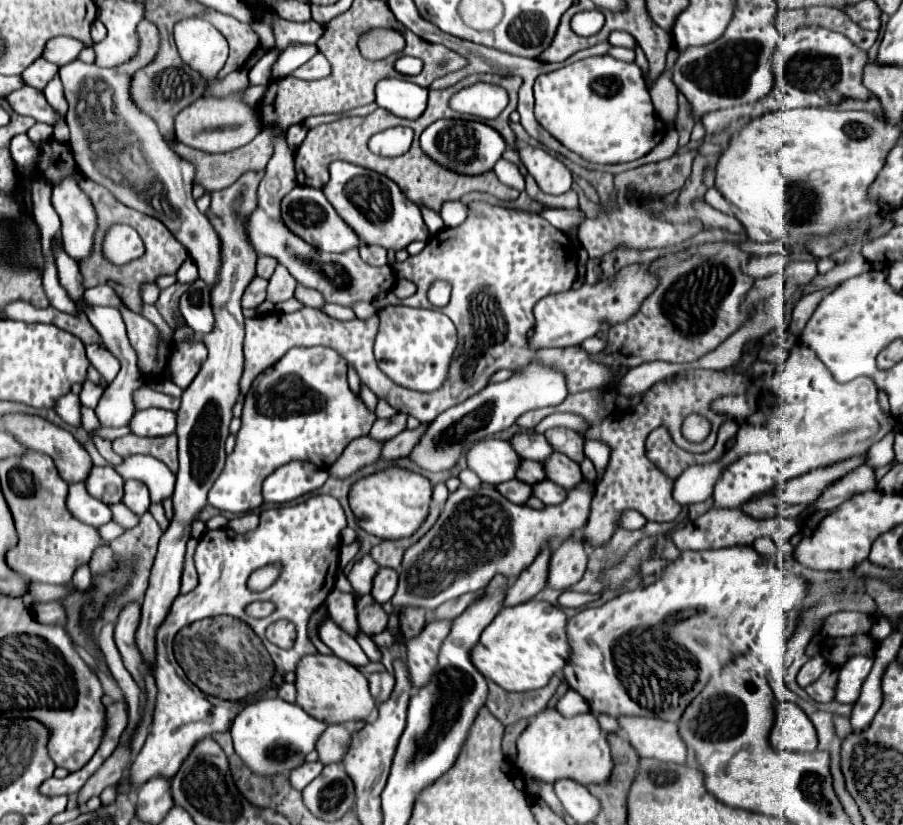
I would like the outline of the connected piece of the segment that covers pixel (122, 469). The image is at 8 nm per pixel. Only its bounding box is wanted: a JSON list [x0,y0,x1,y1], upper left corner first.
[116,454,174,502]

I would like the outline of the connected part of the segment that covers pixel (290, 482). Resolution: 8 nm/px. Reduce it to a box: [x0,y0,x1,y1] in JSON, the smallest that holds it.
[262,462,326,504]

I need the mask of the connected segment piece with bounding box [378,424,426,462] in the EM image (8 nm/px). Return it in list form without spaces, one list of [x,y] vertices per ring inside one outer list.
[[[420,424],[416,430],[404,430],[398,436],[394,436],[392,440],[384,442],[378,460],[390,462],[390,460],[396,460],[396,458],[404,458],[406,452],[410,452],[410,448],[414,446],[414,440],[418,440],[418,436],[422,434],[422,428],[426,428],[426,426]]]

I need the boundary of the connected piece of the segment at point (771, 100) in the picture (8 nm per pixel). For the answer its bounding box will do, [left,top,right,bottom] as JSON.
[756,26,872,116]

